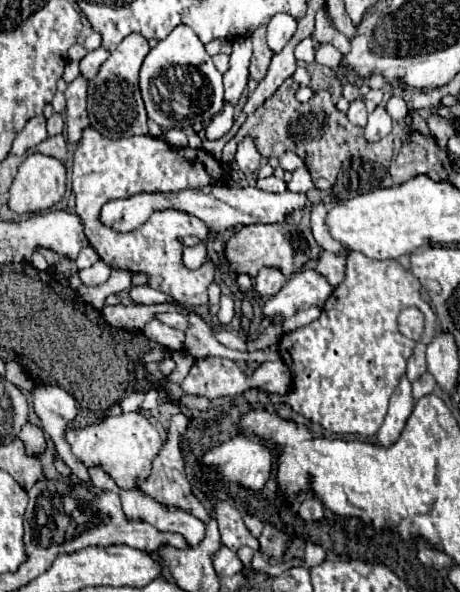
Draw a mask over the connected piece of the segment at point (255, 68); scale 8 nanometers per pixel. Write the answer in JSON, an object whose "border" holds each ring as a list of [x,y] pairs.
{"border":[[[258,27],[252,33],[252,43],[254,43],[254,55],[250,63],[250,75],[252,77],[262,77],[268,71],[270,59],[274,57],[274,51],[266,45],[266,27]]]}

